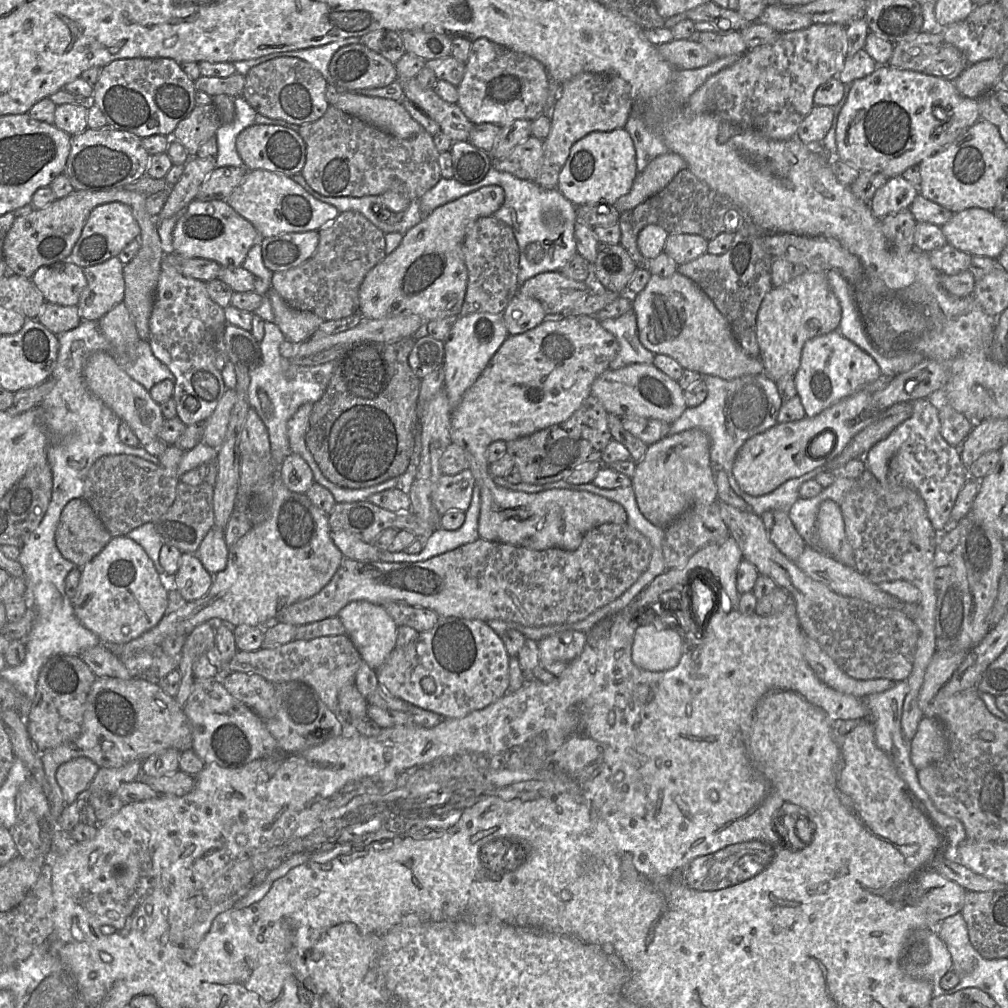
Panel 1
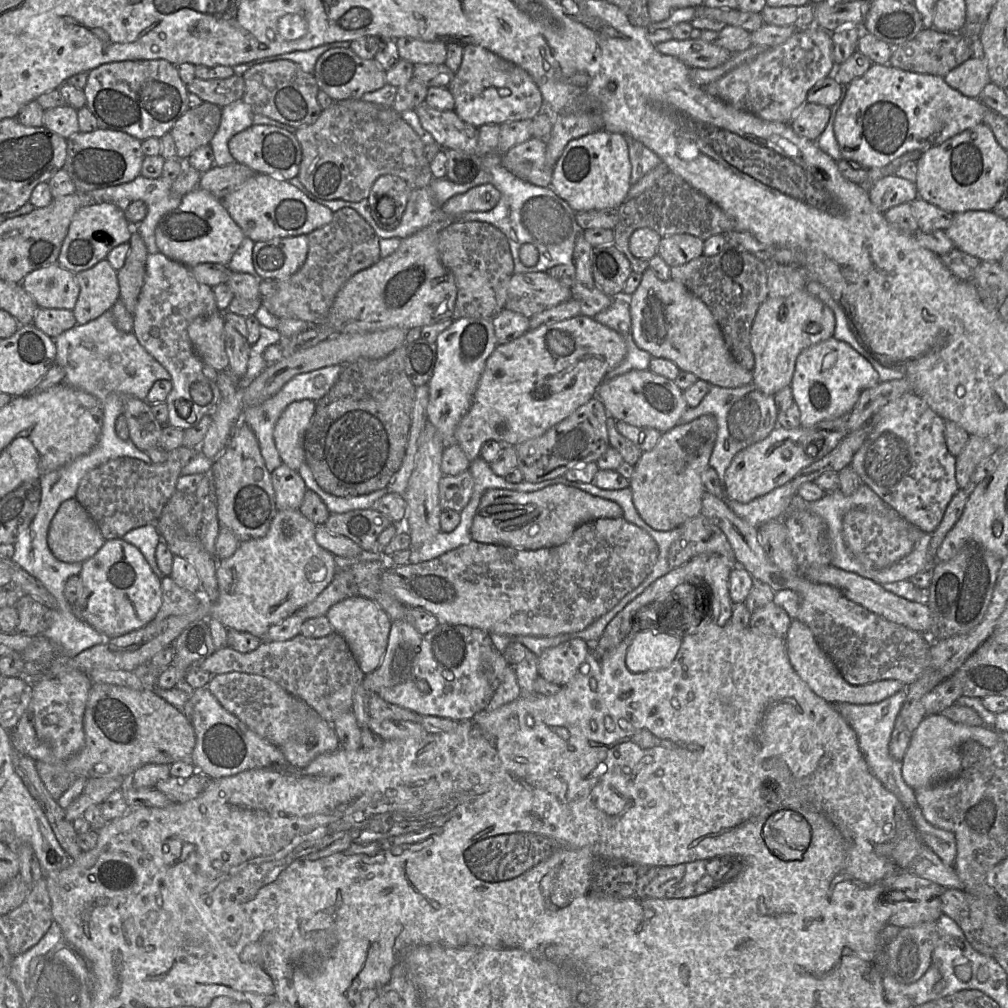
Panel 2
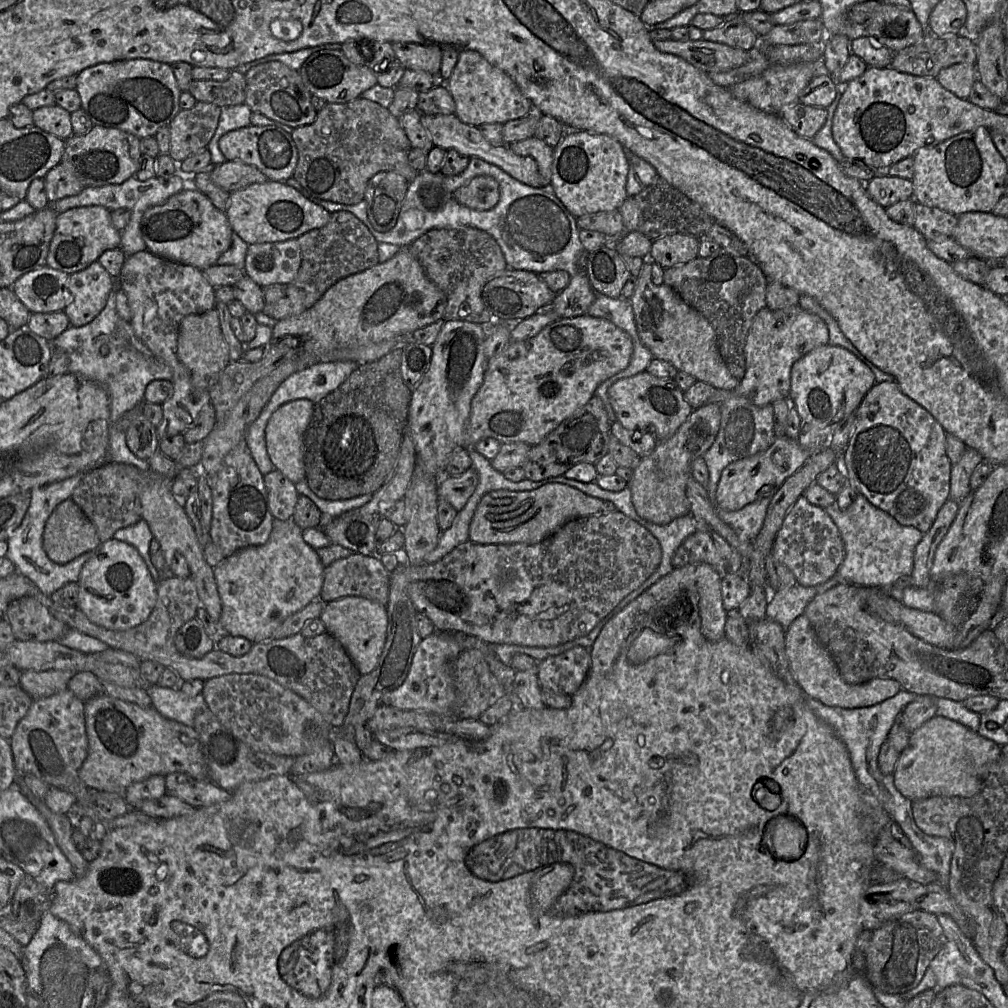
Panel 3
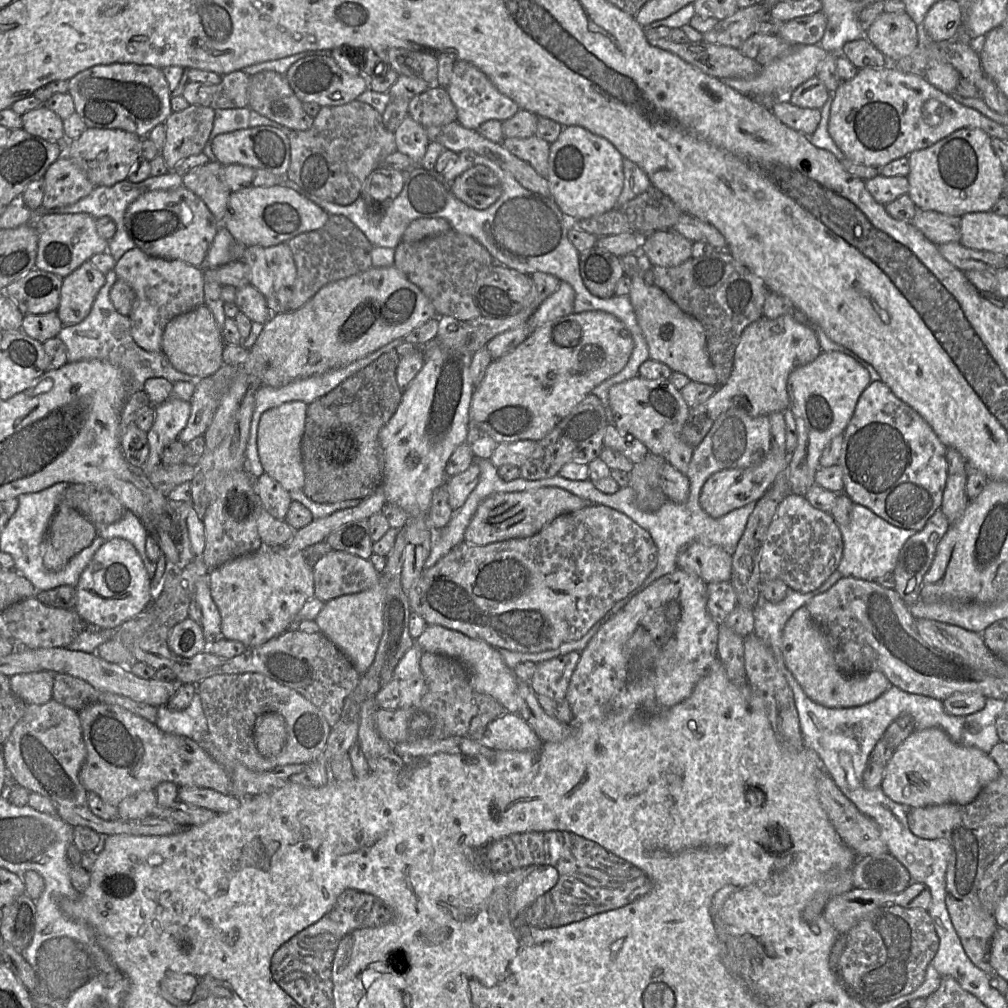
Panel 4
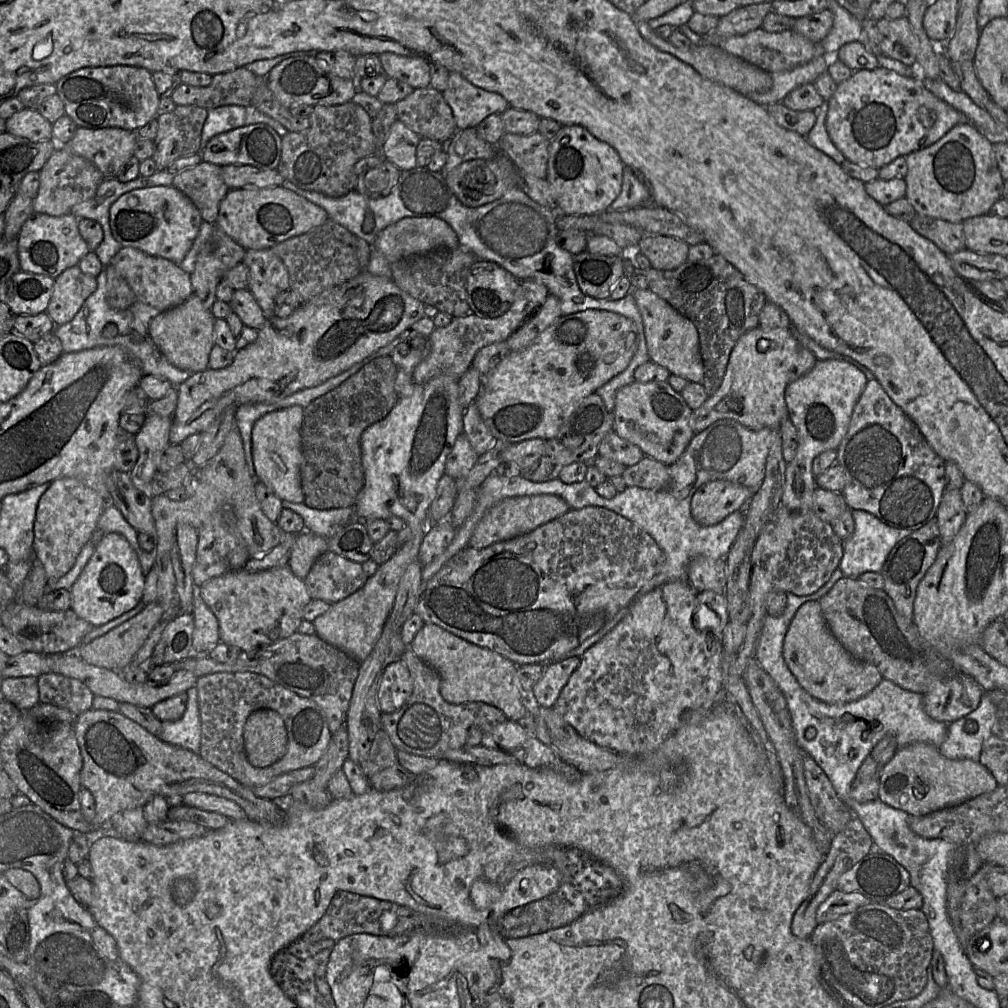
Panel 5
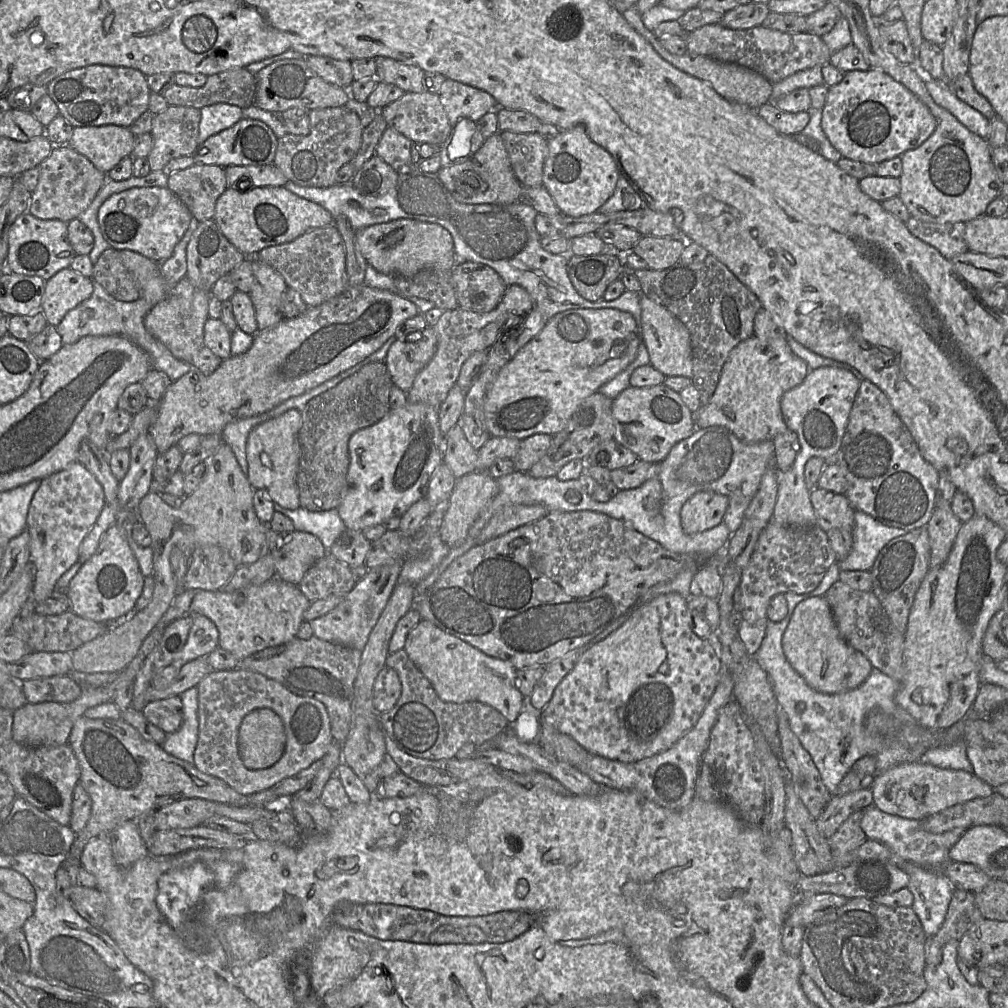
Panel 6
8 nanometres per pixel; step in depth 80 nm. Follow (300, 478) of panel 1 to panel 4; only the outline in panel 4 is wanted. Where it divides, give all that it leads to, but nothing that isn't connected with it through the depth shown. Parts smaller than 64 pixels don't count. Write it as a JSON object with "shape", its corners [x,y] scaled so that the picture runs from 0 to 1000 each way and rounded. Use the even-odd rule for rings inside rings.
{"shape":[[[264,469],[254,475],[253,486],[258,493],[260,503],[271,514],[282,516],[290,499],[288,488]]]}

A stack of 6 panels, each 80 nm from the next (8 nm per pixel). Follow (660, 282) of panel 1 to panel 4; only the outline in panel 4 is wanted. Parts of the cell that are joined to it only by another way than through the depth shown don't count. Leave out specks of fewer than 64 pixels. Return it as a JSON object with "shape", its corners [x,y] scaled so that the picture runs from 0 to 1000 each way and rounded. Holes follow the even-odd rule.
{"shape":[[[636,249],[631,252],[635,268],[632,274],[627,274],[624,296],[643,343],[644,355],[661,361],[668,369],[680,371],[685,378],[713,383],[701,350],[696,321],[678,310],[654,285],[639,280],[637,273],[647,262],[641,252]]]}

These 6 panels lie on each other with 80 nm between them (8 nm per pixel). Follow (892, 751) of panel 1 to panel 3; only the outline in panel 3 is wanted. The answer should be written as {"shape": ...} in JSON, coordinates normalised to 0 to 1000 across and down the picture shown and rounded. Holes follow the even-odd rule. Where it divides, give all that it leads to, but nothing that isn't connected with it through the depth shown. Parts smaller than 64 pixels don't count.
{"shape":[[[894,684],[886,691],[871,698],[856,702],[825,701],[798,690],[798,696],[812,712],[822,718],[830,730],[837,736],[849,768],[850,774],[856,782],[867,784],[864,780],[869,775],[882,781],[886,768],[877,768],[872,763],[871,749],[874,739],[879,735],[880,729],[887,717],[890,708],[902,697],[910,693],[910,688]]]}

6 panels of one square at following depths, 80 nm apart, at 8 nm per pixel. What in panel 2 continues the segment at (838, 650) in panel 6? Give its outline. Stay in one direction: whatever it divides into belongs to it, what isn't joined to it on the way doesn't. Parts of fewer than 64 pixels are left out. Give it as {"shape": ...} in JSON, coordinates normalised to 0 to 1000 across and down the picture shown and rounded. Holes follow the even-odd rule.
{"shape":[[[787,614],[783,621],[780,642],[783,656],[790,668],[811,690],[822,697],[867,698],[885,690],[897,682],[893,676],[887,674],[872,675],[856,680],[842,679],[812,639],[804,623],[792,614]]]}

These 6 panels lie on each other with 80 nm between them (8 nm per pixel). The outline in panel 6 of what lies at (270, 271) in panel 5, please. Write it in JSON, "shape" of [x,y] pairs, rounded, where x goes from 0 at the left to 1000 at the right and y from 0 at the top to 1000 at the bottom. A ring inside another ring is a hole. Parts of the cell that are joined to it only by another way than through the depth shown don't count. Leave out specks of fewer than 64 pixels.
{"shape":[[[250,255],[252,282],[246,291],[253,307],[256,328],[274,322],[281,313],[277,303],[286,284],[269,264]]]}

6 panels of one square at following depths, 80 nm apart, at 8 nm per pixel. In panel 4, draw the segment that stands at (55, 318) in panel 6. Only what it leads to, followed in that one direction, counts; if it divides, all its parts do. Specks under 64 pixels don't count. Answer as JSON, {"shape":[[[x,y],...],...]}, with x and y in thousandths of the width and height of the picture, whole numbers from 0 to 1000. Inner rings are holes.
{"shape":[[[85,259],[63,276],[56,311],[63,323],[77,321],[88,313],[104,278],[104,272],[89,259]]]}

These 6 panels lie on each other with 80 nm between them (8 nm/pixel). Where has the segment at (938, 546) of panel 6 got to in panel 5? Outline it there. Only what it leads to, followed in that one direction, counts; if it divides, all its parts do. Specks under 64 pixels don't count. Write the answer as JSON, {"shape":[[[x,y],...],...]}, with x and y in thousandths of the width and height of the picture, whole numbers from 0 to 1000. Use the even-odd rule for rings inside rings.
{"shape":[[[952,485],[938,486],[928,511],[933,528],[934,541],[941,539],[958,516],[959,508]]]}

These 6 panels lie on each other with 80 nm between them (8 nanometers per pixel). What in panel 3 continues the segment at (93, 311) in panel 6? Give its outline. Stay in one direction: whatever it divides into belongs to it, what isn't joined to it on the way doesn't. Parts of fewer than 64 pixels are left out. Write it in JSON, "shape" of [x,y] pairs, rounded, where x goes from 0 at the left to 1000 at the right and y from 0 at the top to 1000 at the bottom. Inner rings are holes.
{"shape":[[[113,286],[102,308],[87,321],[79,324],[68,323],[51,341],[65,349],[68,354],[67,369],[82,373],[102,383],[109,394],[109,423],[107,457],[128,460],[139,466],[150,465],[145,456],[136,454],[127,444],[124,429],[116,425],[116,417],[123,410],[144,399],[146,382],[153,377],[170,377],[171,367],[159,355],[154,353],[134,332],[130,319],[122,317],[115,309]]]}

